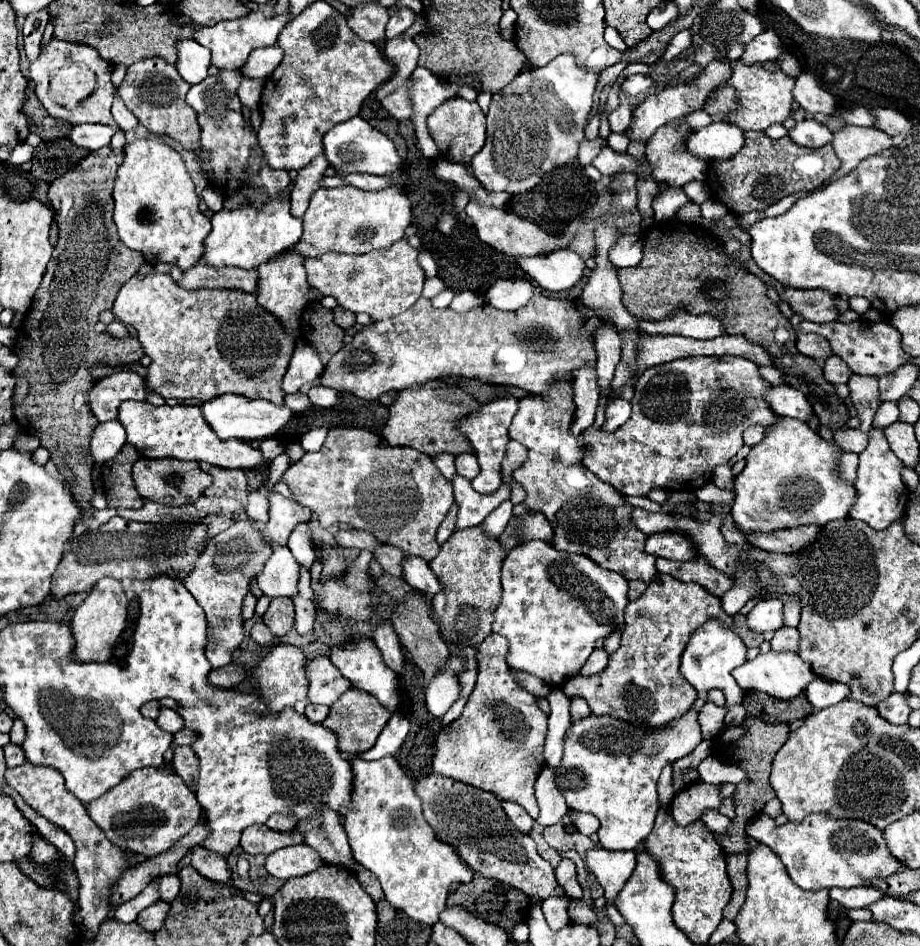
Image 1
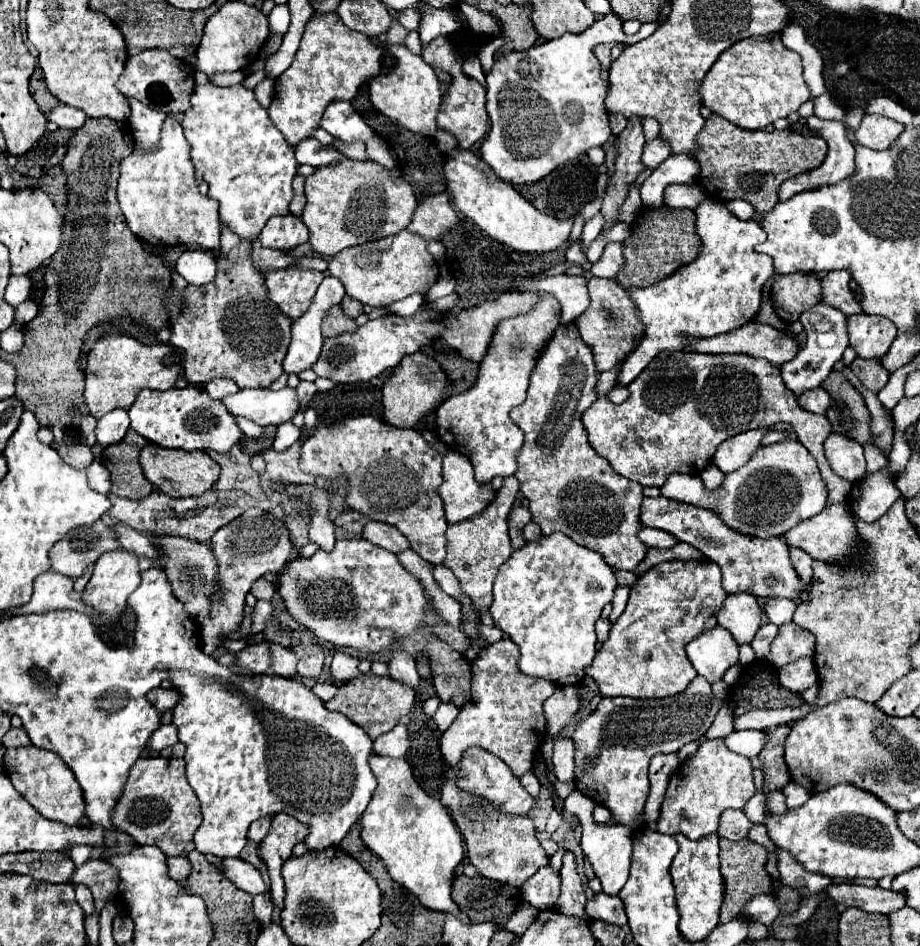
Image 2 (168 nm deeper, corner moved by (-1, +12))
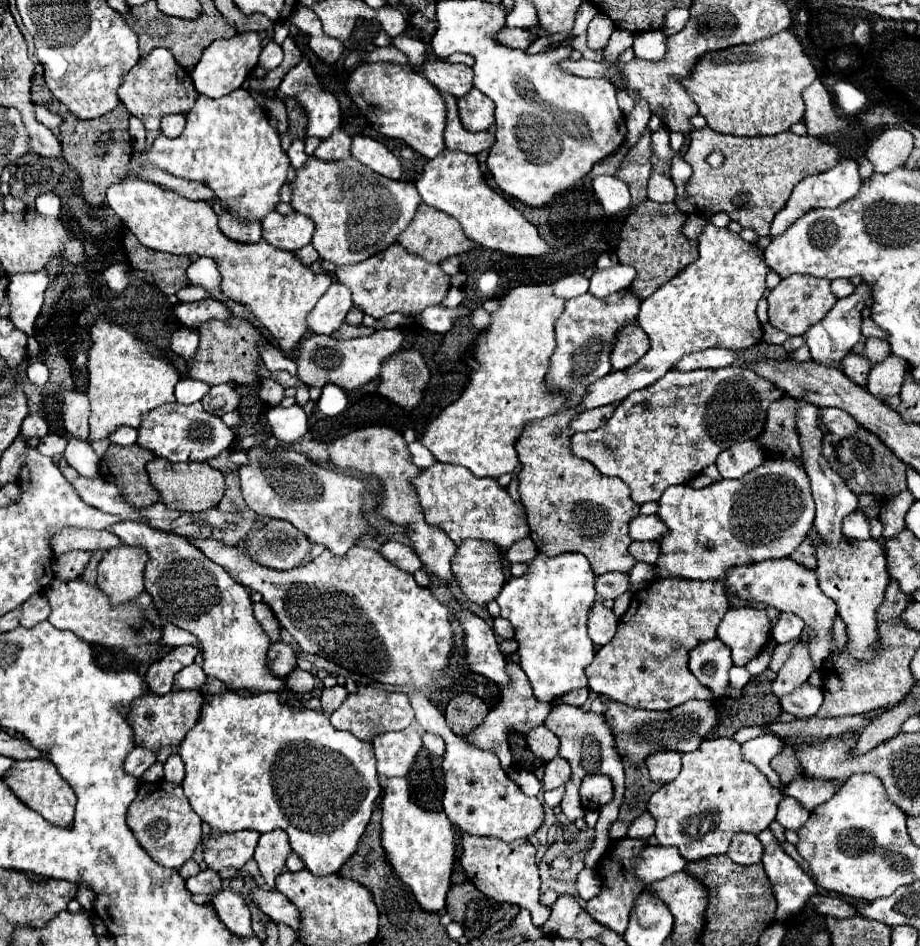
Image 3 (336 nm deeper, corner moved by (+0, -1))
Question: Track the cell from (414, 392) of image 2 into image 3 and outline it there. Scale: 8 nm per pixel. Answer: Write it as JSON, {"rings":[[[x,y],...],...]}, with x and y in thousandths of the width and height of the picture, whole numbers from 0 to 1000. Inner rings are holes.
{"rings":[[[435,369],[430,375],[417,379],[411,413],[435,430],[448,432],[457,426],[465,403],[467,392],[459,375],[452,369]]]}

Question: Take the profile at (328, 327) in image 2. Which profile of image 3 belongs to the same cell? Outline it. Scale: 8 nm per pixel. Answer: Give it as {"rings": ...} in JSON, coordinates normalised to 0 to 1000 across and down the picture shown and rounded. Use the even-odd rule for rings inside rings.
{"rings":[[[374,341],[367,350],[361,352],[363,358],[383,358],[383,356],[396,356],[396,354],[404,354],[409,348],[407,346],[396,346],[396,344],[389,344],[389,346],[383,346],[378,341]]]}

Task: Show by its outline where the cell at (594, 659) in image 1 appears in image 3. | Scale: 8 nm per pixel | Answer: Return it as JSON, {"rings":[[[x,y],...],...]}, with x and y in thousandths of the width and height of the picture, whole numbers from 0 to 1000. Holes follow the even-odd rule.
{"rings":[[[648,635],[641,642],[639,650],[639,673],[654,684],[665,678],[665,673],[670,671],[670,663],[672,663],[672,652],[667,650],[667,646],[659,644],[652,635]]]}

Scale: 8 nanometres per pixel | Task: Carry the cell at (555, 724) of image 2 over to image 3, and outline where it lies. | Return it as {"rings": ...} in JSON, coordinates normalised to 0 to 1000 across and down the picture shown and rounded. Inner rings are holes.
{"rings":[[[604,745],[600,747],[600,752],[596,754],[591,766],[602,775],[607,777],[609,781],[609,800],[617,802],[620,811],[622,811],[622,823],[615,832],[615,838],[613,838],[613,845],[609,849],[613,862],[620,866],[620,868],[626,868],[628,864],[635,864],[635,855],[630,851],[630,845],[628,845],[628,834],[630,834],[630,826],[635,819],[639,817],[657,817],[661,821],[667,823],[670,828],[670,834],[676,834],[676,840],[678,840],[678,813],[676,813],[676,804],[674,804],[674,798],[667,790],[667,777],[657,760],[657,754],[648,754],[648,752],[635,752],[633,747],[622,747],[622,745]]]}

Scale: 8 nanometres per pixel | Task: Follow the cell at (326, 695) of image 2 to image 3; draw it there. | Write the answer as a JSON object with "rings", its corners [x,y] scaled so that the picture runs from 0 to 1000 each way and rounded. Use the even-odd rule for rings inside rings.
{"rings":[[[365,724],[365,726],[359,726],[359,728],[352,728],[350,735],[348,735],[350,752],[359,756],[361,752],[365,752],[365,749],[374,743],[376,737],[378,737],[378,728],[372,726],[372,724]]]}

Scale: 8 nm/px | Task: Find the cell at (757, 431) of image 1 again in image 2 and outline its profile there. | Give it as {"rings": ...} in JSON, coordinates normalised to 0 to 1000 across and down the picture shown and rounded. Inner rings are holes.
{"rings":[[[812,455],[805,457],[792,465],[788,465],[777,482],[775,482],[775,490],[786,499],[786,501],[795,501],[801,495],[805,495],[805,490],[810,490],[818,478],[823,476],[823,471],[827,469],[827,463],[834,455]]]}

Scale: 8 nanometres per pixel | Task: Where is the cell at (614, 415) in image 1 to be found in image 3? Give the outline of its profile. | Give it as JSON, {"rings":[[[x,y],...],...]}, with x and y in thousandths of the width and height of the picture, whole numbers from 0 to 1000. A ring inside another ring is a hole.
{"rings":[[[657,428],[657,430],[648,430],[643,434],[633,434],[630,439],[626,439],[626,443],[620,447],[620,453],[624,458],[628,456],[643,456],[654,451],[667,437],[667,428]]]}

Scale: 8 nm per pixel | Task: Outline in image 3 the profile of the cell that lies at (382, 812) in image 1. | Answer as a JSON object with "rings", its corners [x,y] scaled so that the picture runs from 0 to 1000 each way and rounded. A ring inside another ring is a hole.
{"rings":[[[426,821],[415,828],[415,895],[433,927],[448,940],[452,952],[470,965],[485,957],[493,916],[493,874],[483,857],[459,857],[446,847],[443,826]]]}

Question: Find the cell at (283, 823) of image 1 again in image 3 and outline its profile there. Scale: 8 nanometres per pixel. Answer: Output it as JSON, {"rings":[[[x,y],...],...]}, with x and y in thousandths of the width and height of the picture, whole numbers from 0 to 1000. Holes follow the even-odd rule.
{"rings":[[[274,876],[248,883],[235,883],[230,878],[222,891],[222,912],[233,921],[239,921],[243,916],[261,919],[276,904],[280,885],[283,881]]]}

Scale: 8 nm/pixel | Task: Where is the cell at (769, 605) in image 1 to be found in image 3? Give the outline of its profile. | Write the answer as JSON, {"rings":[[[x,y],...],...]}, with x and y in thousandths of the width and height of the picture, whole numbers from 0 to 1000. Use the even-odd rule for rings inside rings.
{"rings":[[[848,648],[841,665],[839,665],[839,673],[841,678],[848,682],[848,680],[857,680],[857,678],[863,678],[872,671],[874,667],[874,656],[861,648]]]}

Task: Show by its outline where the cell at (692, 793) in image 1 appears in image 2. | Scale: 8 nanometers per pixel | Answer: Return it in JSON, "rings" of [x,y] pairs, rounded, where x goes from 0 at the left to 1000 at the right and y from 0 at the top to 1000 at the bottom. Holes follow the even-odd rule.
{"rings":[[[766,782],[758,797],[742,805],[729,820],[723,846],[718,852],[718,863],[714,867],[714,877],[718,882],[745,882],[751,888],[764,886],[779,877],[782,860],[788,854],[808,854],[810,848],[821,839],[818,831],[818,810],[814,801],[803,799],[788,791],[786,782]]]}

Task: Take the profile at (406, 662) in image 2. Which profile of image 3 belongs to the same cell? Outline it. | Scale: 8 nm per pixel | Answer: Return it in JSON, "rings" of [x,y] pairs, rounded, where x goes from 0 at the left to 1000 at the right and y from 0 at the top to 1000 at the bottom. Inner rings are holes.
{"rings":[[[448,733],[446,743],[452,752],[452,760],[459,771],[478,777],[485,785],[485,796],[480,802],[485,836],[480,849],[487,866],[502,881],[520,885],[539,885],[546,889],[559,889],[583,881],[591,866],[591,853],[585,842],[574,842],[565,836],[565,832],[543,811],[539,796],[513,790],[509,783],[493,777],[483,756],[459,733]]]}

